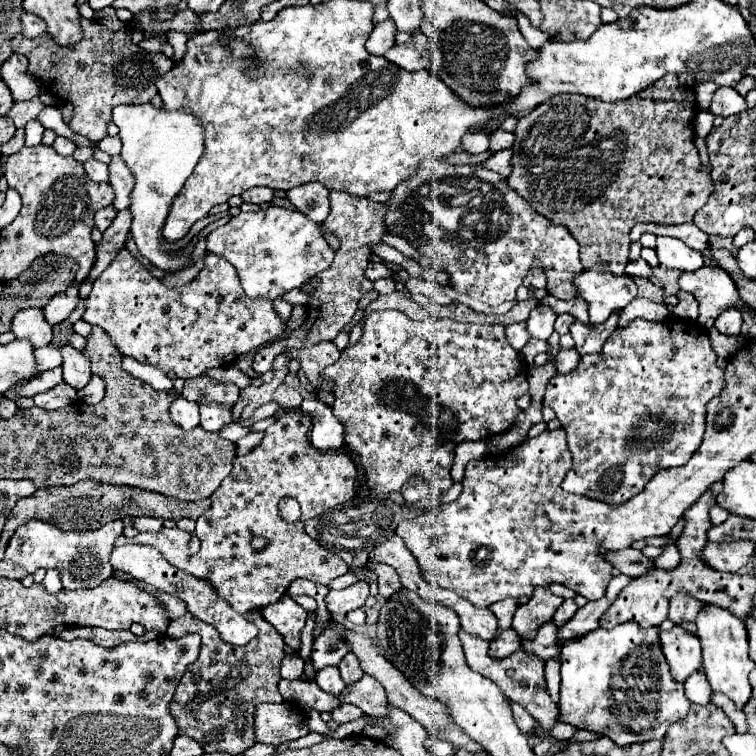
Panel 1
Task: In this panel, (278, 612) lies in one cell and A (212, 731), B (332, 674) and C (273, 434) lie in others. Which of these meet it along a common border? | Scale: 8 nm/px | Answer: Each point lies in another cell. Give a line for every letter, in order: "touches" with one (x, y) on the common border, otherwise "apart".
A: touches (273, 626)
B: apart
C: touches (275, 601)

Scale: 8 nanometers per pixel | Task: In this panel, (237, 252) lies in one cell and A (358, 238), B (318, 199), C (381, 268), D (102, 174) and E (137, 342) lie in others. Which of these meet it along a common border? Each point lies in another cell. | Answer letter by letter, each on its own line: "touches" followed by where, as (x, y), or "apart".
A: touches (326, 268)
B: touches (308, 216)
C: apart
D: apart
E: touches (238, 276)

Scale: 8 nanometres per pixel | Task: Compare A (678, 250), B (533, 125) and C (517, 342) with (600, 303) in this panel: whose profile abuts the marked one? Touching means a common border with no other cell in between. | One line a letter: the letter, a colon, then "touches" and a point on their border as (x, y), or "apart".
A: apart
B: touches (596, 264)
C: apart

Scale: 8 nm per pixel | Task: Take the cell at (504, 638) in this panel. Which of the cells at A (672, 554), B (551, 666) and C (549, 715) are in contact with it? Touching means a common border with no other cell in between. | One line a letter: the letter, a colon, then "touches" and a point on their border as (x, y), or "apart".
A: apart
B: apart
C: touches (499, 657)

